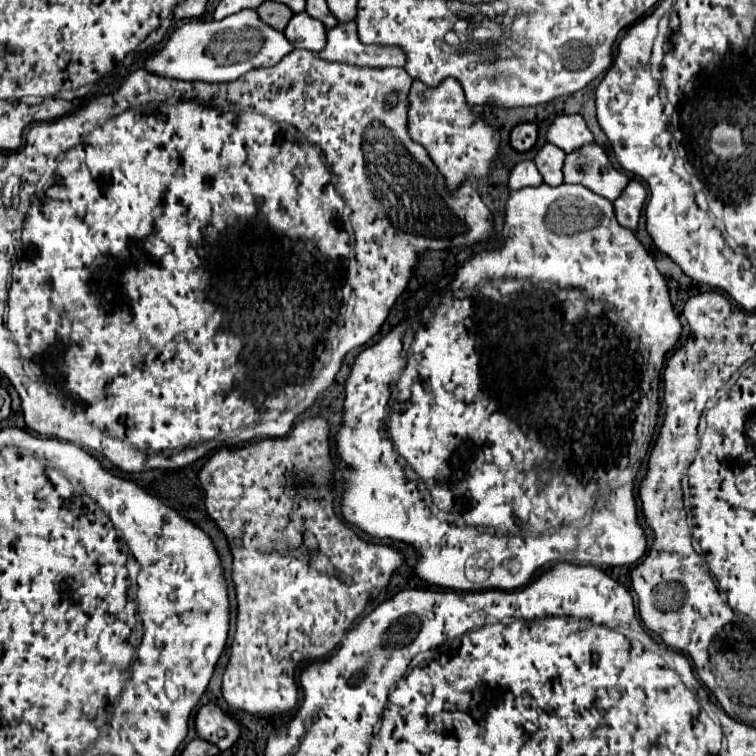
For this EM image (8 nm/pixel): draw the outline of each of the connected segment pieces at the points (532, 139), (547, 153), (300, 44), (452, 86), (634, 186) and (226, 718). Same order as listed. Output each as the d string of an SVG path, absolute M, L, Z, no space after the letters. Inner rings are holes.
M519 123L513 131L511 131L511 145L517 151L529 151L535 147L537 143L537 135L539 135L539 125L537 123Z
M545 143L539 153L535 155L535 165L539 173L543 175L543 181L549 185L561 185L563 183L563 173L561 165L565 165L565 153L557 149L555 145Z
M297 13L291 17L289 25L285 27L287 39L297 49L309 49L313 53L319 53L325 47L325 25L307 13Z
M453 77L441 81L441 85L437 85L435 89L423 89L421 81L415 79L407 101L409 137L427 149L431 161L435 161L439 173L445 177L445 187L449 191L455 191L463 181L471 179L471 175L475 179L489 177L491 165L501 149L499 131L493 125L489 125L479 113L473 111L473 107L465 101L461 85ZM419 93L425 93L423 101L419 99Z
M631 181L625 191L621 193L621 197L617 197L615 205L615 217L619 221L621 227L627 229L635 229L637 221L641 217L641 209L643 209L643 201L645 201L645 189L639 181Z
M207 703L199 709L195 717L195 729L201 739L217 745L221 751L229 749L239 737L237 721L229 713L221 711L215 703Z

